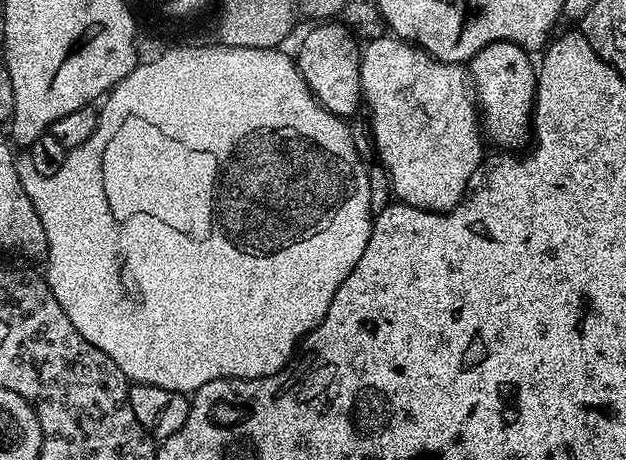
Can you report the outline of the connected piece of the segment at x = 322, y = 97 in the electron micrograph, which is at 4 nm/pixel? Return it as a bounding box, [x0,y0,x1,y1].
[295,22,363,118]

